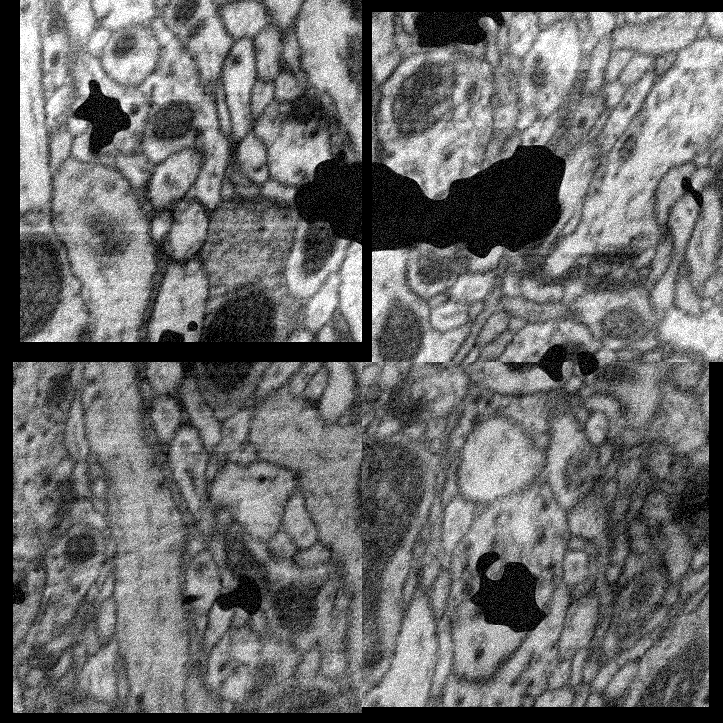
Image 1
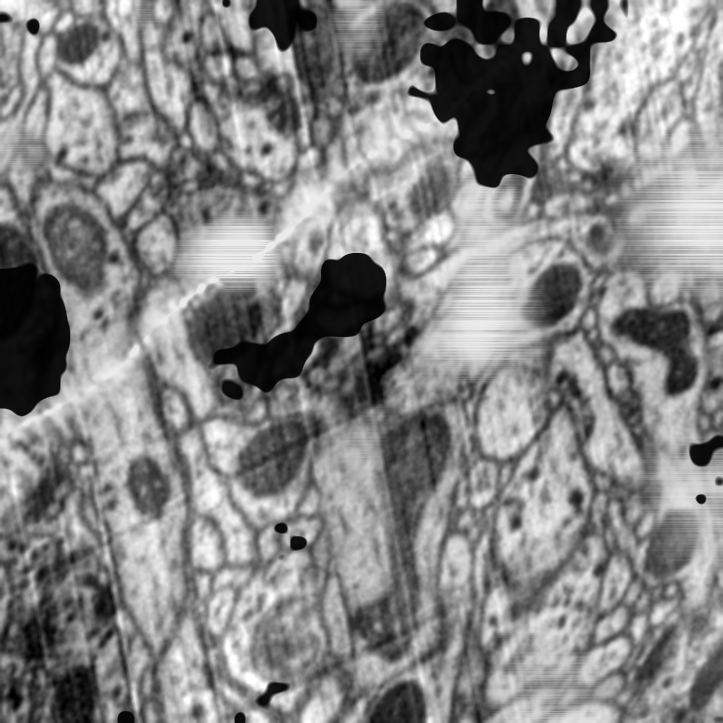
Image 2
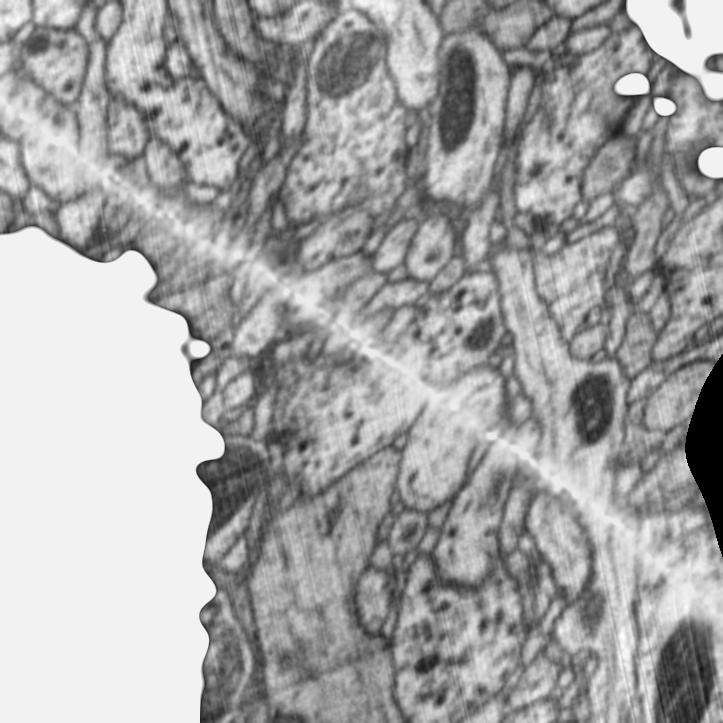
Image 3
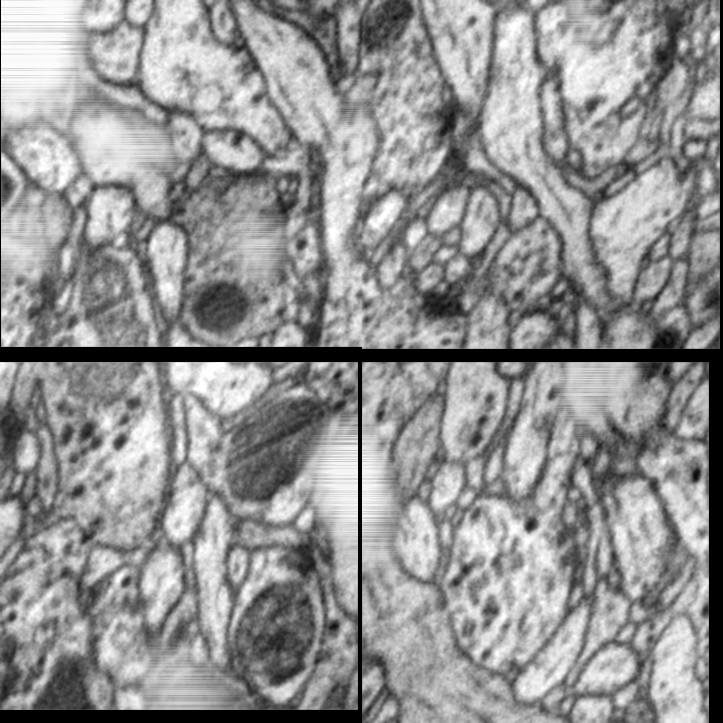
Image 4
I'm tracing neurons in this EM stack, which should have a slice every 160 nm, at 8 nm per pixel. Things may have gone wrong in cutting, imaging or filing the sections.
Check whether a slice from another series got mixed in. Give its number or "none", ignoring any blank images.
none

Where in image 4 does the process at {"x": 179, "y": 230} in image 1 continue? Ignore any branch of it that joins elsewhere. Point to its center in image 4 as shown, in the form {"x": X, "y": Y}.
{"x": 167, "y": 252}

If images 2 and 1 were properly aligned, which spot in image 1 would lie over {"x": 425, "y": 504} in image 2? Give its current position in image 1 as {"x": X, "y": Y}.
{"x": 393, "y": 540}

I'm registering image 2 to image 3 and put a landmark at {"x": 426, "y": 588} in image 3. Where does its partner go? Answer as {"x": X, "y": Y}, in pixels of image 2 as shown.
{"x": 503, "y": 537}

